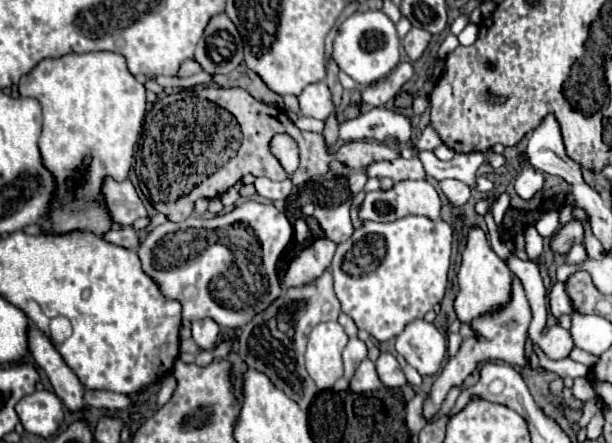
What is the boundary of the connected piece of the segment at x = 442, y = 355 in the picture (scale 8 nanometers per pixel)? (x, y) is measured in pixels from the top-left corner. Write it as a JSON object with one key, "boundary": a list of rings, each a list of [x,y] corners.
{"boundary":[[[414,319],[396,335],[396,351],[420,375],[434,375],[446,359],[446,337],[434,323]]]}

